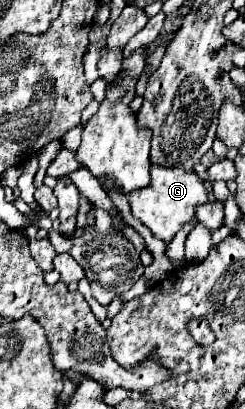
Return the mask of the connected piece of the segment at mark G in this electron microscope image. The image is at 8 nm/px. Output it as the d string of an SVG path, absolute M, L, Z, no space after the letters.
M152 165L150 169L152 181L148 187L128 193L128 201L132 207L132 215L142 221L154 237L162 239L164 243L170 243L174 235L190 221L194 221L196 207L206 203L208 191L200 177L194 171L182 171L182 169L170 169L170 167L158 167Z

